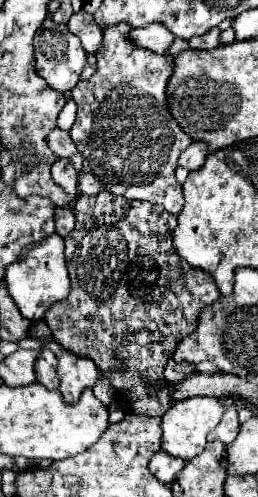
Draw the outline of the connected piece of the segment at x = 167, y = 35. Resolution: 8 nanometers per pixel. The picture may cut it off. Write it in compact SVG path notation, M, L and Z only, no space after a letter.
M148 24L144 28L132 28L130 40L156 54L166 54L174 42L174 36L162 24Z

